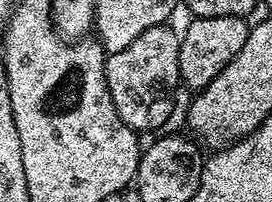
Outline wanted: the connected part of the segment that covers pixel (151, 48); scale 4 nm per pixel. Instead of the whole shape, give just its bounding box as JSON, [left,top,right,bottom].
[105,25,181,133]

